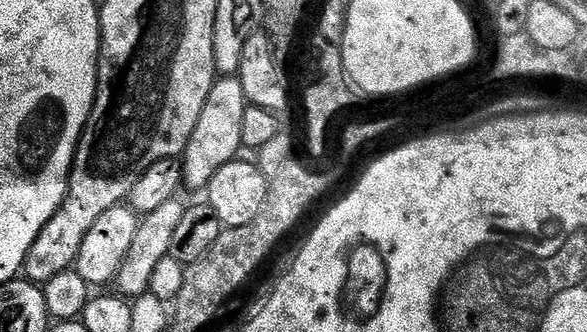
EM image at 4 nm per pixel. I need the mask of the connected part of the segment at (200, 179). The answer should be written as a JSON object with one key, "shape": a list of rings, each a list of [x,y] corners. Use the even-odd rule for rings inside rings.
{"shape":[[[222,77],[210,90],[206,107],[200,113],[199,124],[195,127],[184,152],[184,183],[188,188],[204,188],[226,162],[231,162],[243,150],[242,134],[244,133],[246,108],[246,91],[238,77]]]}

